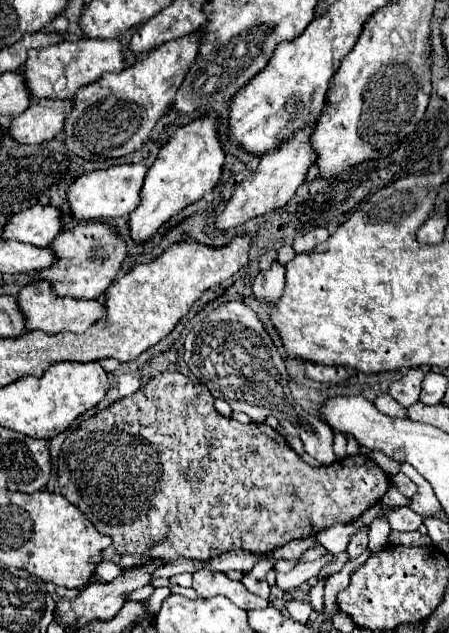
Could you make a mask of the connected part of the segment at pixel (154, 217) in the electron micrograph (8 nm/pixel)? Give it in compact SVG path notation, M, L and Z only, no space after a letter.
M204 114L198 120L180 126L170 140L162 146L156 162L150 166L140 192L140 206L130 214L130 230L136 242L148 240L170 216L184 210L188 204L200 200L210 192L224 168L224 148L220 142L220 118L216 114Z

